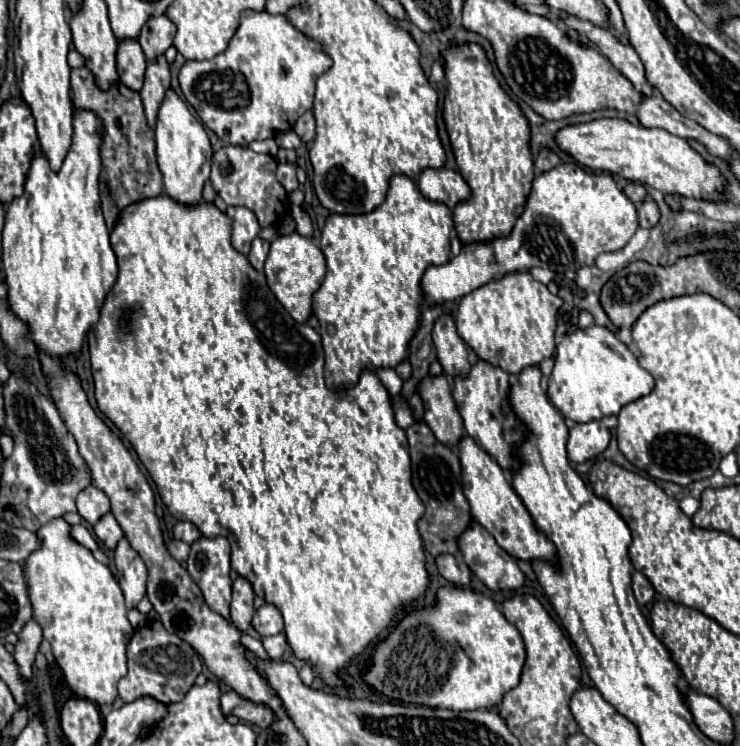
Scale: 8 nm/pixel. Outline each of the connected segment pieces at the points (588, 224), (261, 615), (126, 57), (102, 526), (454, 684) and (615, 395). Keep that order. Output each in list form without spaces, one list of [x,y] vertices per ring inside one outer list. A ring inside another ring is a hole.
[[[565,163],[533,179],[523,215],[507,239],[465,245],[457,257],[441,267],[429,267],[423,279],[425,301],[451,303],[485,285],[493,277],[515,269],[543,267],[557,273],[593,265],[597,255],[623,249],[637,231],[637,211],[629,197],[619,191],[609,173],[591,173],[577,163]]]
[[[263,605],[255,617],[253,617],[253,627],[261,637],[277,635],[283,633],[283,617],[275,605]]]
[[[135,39],[121,41],[117,49],[117,73],[121,83],[133,91],[141,91],[145,69],[147,61],[141,51],[141,45]]]
[[[111,513],[103,515],[101,521],[95,525],[95,537],[103,545],[103,549],[115,551],[117,543],[123,539],[123,531]]]
[[[447,585],[447,587],[441,587],[439,593],[437,593],[437,605],[433,609],[421,609],[421,611],[413,611],[409,613],[405,619],[401,619],[401,623],[389,633],[389,637],[379,643],[375,647],[375,653],[373,653],[373,661],[371,661],[371,667],[369,671],[363,675],[363,679],[377,691],[381,691],[383,695],[387,695],[389,699],[397,699],[397,701],[403,701],[403,703],[419,703],[419,705],[429,705],[429,707],[445,707],[445,709],[453,709],[453,711],[471,711],[471,709],[493,709],[501,703],[503,695],[507,691],[511,691],[513,687],[517,687],[519,679],[521,679],[521,671],[523,671],[523,663],[525,663],[525,645],[523,645],[523,639],[519,635],[519,631],[503,617],[503,613],[497,609],[497,605],[481,595],[481,593],[475,593],[471,589],[463,589],[463,587],[455,587],[455,585]]]
[[[591,325],[566,335],[557,345],[547,397],[563,417],[573,419],[575,423],[587,423],[607,415],[617,415],[621,407],[649,395],[653,387],[655,381],[651,373],[639,365],[627,345],[621,343],[607,327]]]

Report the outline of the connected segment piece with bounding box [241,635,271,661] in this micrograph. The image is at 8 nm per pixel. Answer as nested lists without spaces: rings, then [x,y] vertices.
[[[243,635],[241,641],[245,643],[245,647],[247,647],[247,649],[257,657],[257,659],[261,659],[261,661],[271,661],[271,657],[265,653],[265,649],[263,649],[263,645],[261,645],[259,639],[249,637],[249,635]]]

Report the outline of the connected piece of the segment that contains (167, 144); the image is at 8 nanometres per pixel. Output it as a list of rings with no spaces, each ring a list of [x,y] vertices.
[[[173,91],[167,93],[159,109],[157,127],[155,127],[155,143],[157,143],[157,163],[163,173],[165,195],[169,195],[173,201],[181,205],[201,203],[203,185],[211,173],[213,149],[203,125],[189,113],[187,105]]]

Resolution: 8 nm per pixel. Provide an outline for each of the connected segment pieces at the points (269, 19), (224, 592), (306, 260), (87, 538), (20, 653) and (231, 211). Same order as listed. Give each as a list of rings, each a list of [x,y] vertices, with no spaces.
[[[245,9],[241,19],[243,23],[223,53],[209,61],[187,61],[179,71],[179,85],[185,99],[193,105],[201,121],[229,145],[249,145],[253,139],[267,139],[289,131],[295,121],[313,107],[315,83],[333,63],[323,51],[323,45],[297,31],[287,15]]]
[[[199,537],[191,545],[187,571],[203,591],[207,605],[229,619],[231,577],[229,577],[231,545],[225,537]]]
[[[299,233],[283,235],[271,243],[271,251],[265,261],[267,285],[275,293],[277,301],[289,311],[297,323],[307,323],[313,315],[313,295],[319,291],[325,279],[325,255],[313,243],[311,237],[301,237]]]
[[[75,525],[75,527],[71,529],[71,535],[73,535],[73,537],[75,537],[83,547],[87,547],[87,549],[91,549],[91,551],[99,547],[97,541],[91,537],[91,533],[89,533],[83,525]]]
[[[29,619],[27,625],[23,627],[23,631],[19,633],[19,641],[17,641],[15,653],[13,653],[13,657],[17,659],[17,665],[21,667],[21,673],[23,675],[29,675],[31,677],[35,653],[39,651],[41,641],[43,641],[41,625],[35,619]]]
[[[229,207],[227,209],[227,215],[233,221],[233,235],[231,235],[233,247],[239,253],[249,255],[249,249],[251,249],[253,239],[261,231],[261,227],[257,223],[257,217],[249,209],[245,209],[245,207]]]

